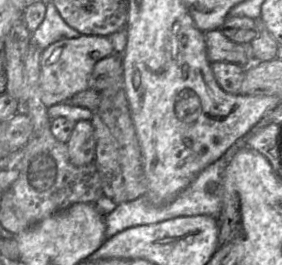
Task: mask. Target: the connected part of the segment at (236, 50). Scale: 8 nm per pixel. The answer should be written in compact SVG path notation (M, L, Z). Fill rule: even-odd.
M220 30L204 32L207 57L211 63L228 62L248 67L247 59L242 44L229 40Z

